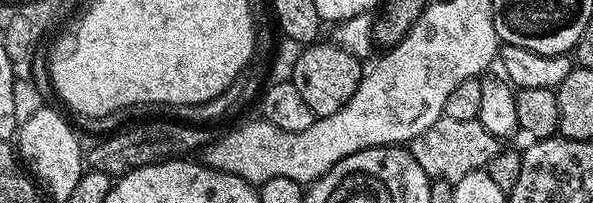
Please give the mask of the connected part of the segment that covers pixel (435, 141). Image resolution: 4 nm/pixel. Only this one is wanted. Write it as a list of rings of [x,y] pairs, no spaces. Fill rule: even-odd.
[[[440,117],[434,127],[426,127],[422,135],[418,135],[410,142],[412,158],[422,167],[429,179],[454,183],[462,179],[462,175],[470,175],[470,171],[484,169],[494,155],[498,155],[502,148],[501,138],[490,135],[486,127],[482,127],[479,119],[450,119]]]

